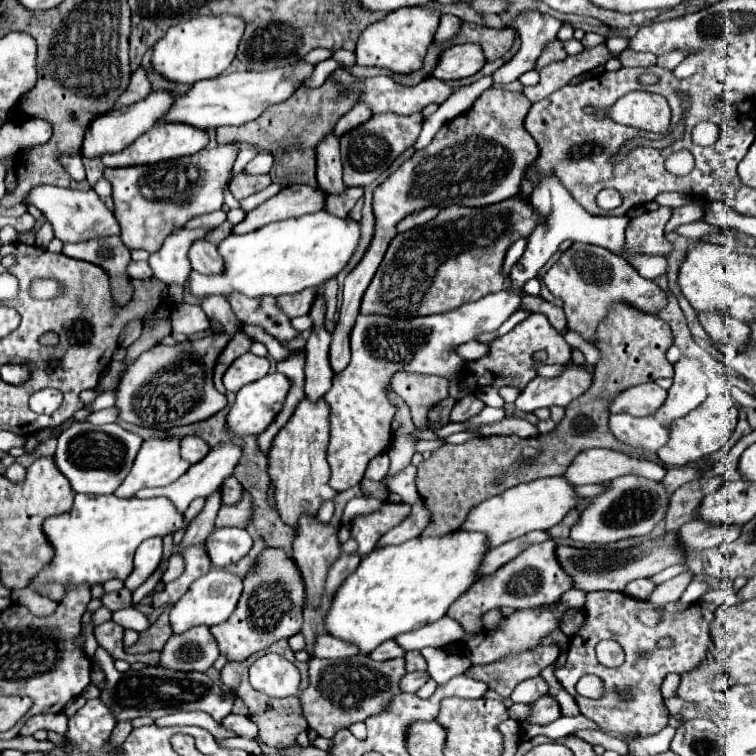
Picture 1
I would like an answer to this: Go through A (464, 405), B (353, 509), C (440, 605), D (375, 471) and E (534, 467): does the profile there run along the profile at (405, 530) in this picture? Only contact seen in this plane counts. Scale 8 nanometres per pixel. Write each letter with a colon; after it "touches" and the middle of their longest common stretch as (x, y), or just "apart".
A: apart
B: apart
C: touches (399, 543)
D: apart
E: touches (430, 515)

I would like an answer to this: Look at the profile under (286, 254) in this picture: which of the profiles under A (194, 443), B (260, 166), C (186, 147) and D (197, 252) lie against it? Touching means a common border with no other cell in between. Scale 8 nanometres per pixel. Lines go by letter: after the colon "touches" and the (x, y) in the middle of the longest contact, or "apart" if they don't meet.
A: apart
B: apart
C: apart
D: touches (217, 273)

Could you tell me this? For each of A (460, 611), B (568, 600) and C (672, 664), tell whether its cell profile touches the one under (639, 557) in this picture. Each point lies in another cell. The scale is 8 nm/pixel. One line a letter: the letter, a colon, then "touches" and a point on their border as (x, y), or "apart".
A: touches (561, 566)
B: touches (579, 589)
C: touches (606, 590)

